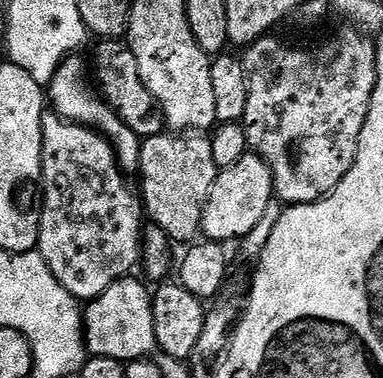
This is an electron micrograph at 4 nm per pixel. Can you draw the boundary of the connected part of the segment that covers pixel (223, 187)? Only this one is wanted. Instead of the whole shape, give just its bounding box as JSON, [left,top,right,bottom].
[201,155,275,243]

